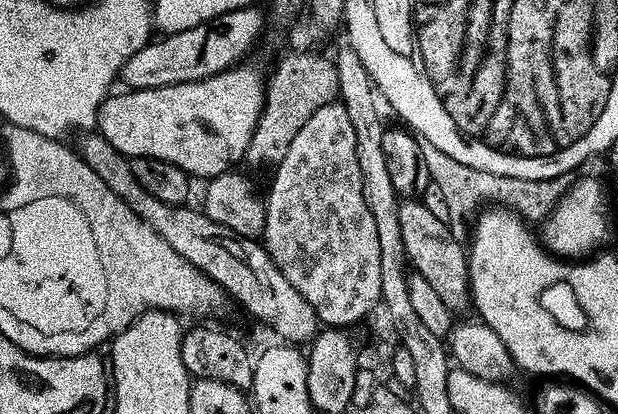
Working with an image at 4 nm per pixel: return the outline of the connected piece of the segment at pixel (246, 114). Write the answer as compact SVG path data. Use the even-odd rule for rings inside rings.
M243 62L226 72L209 76L196 82L173 84L163 88L136 88L124 94L109 95L98 111L97 127L115 150L128 159L136 157L154 157L157 160L172 162L180 166L187 175L195 179L211 180L220 173L231 171L239 161L245 159L252 134L266 103L266 85L264 72L258 68L249 68Z

